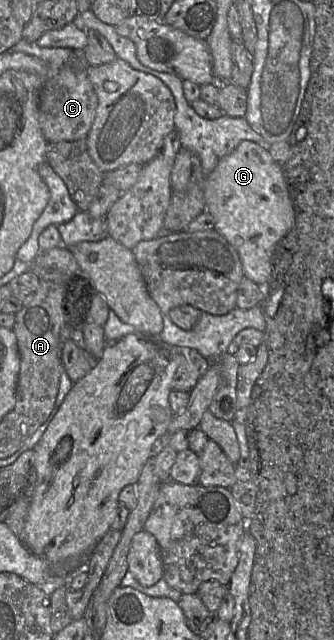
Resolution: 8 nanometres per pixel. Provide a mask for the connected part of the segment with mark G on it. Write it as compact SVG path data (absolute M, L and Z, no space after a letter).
M244 140L205 178L204 198L205 211L213 217L214 229L239 254L244 276L260 286L266 286L272 275L272 250L295 223L295 211L283 167L272 159L266 148Z

